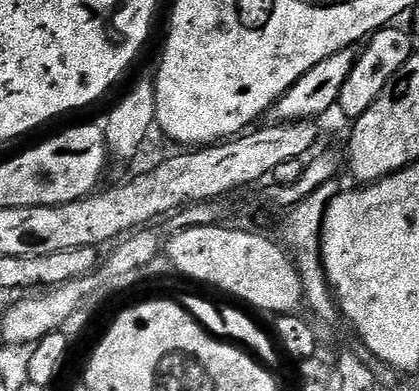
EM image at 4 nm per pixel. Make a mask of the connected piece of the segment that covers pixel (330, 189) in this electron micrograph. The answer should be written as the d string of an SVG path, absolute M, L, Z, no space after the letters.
M338 179L327 181L317 188L313 195L306 197L301 204L288 211L285 222L285 240L286 247L290 250L292 259L297 268L298 275L302 278L303 297L306 305L315 311L316 316L325 324L335 328L346 325L346 318L343 317L342 310L335 301L334 291L328 284L327 271L323 264L323 222L327 214L328 204L342 193L343 186Z

